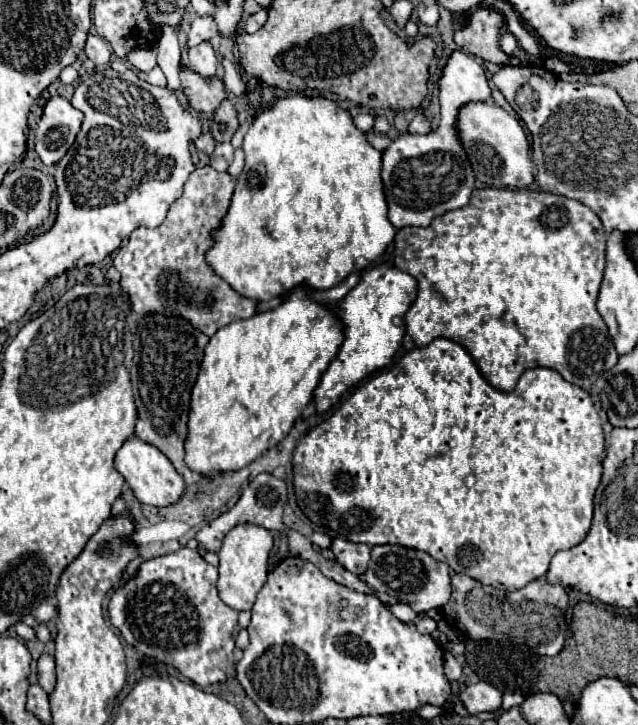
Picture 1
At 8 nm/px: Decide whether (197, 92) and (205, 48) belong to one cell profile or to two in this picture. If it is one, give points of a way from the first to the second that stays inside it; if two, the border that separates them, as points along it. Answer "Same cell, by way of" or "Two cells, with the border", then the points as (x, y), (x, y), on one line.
Two cells, with the border (188, 66), (189, 69), (192, 69), (195, 73), (198, 73), (201, 77), (203, 77), (203, 79), (207, 81), (219, 75)

